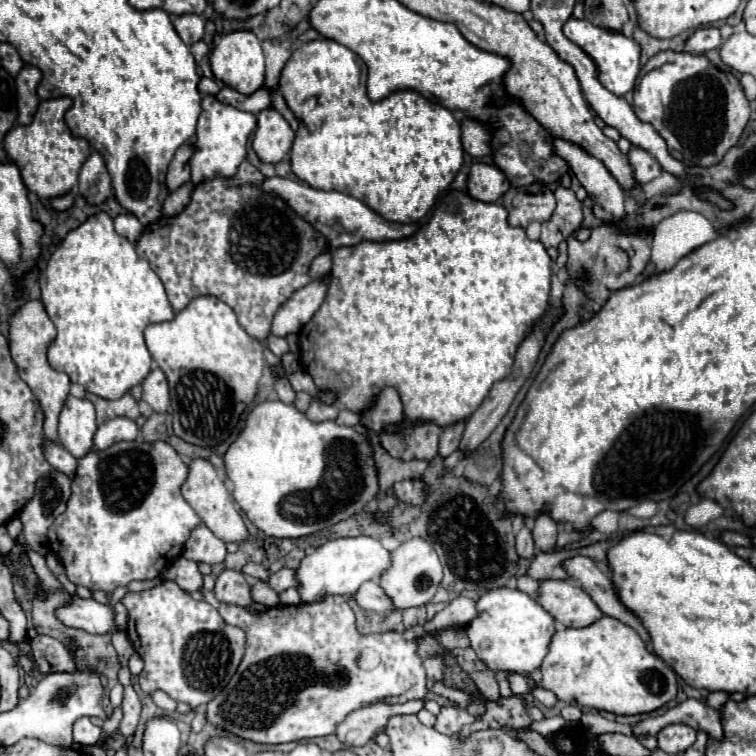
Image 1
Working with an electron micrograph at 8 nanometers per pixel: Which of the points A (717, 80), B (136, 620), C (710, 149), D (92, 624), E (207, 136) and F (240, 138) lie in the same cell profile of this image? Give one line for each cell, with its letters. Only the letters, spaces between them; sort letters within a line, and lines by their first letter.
A C
B
D
E F

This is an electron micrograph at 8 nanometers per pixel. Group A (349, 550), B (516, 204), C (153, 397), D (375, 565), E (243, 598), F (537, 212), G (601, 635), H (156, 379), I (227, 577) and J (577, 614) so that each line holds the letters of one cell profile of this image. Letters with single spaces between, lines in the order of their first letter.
A D
B F
C H
E I
G
J

